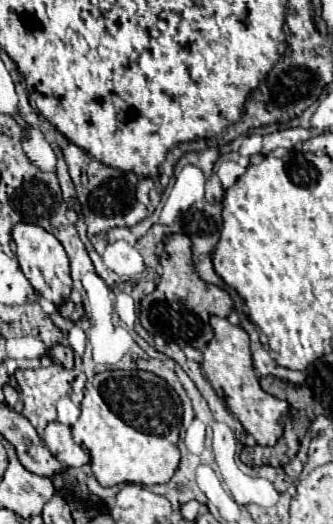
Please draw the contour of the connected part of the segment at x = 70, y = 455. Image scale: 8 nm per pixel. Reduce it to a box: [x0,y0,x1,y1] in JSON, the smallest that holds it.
[43,421,89,467]

